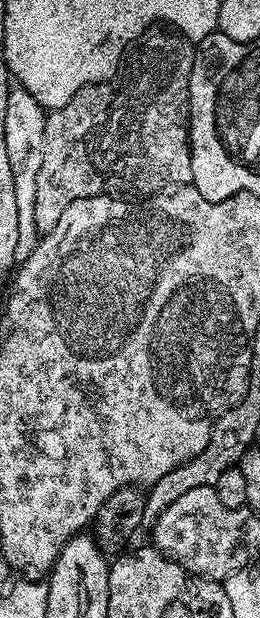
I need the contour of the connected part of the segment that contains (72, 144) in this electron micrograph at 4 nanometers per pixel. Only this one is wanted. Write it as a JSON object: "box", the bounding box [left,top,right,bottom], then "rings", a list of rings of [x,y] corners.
{"box":[34,28,196,235],"rings":[[[149,28],[128,47],[120,64],[120,69],[112,78],[105,82],[95,82],[70,96],[67,104],[62,108],[47,111],[46,132],[44,133],[44,147],[42,148],[42,168],[38,168],[38,196],[34,206],[34,224],[37,235],[49,234],[62,217],[65,206],[74,199],[90,198],[105,192],[128,192],[137,190],[137,195],[151,196],[157,192],[167,191],[169,188],[186,186],[192,180],[192,146],[188,143],[188,97],[190,96],[190,72],[194,68],[196,46],[183,34],[171,28]]]}

